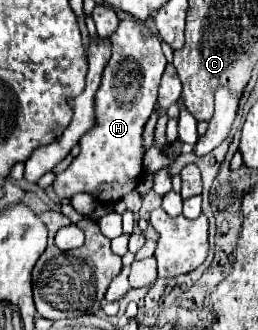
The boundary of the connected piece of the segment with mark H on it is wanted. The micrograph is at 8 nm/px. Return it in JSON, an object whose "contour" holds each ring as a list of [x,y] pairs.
{"contour":[[[120,21],[110,41],[112,57],[96,93],[96,127],[82,135],[80,155],[54,181],[54,191],[62,199],[86,191],[102,203],[114,203],[136,187],[142,173],[142,131],[158,101],[158,87],[168,61],[160,49],[160,39],[140,21]]]}

